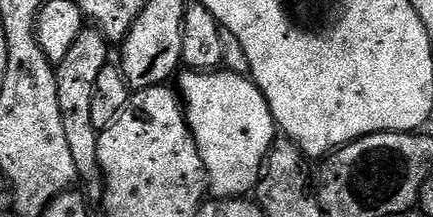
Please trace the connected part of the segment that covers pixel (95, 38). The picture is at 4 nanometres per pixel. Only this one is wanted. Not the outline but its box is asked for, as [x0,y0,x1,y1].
[54,29,111,180]

